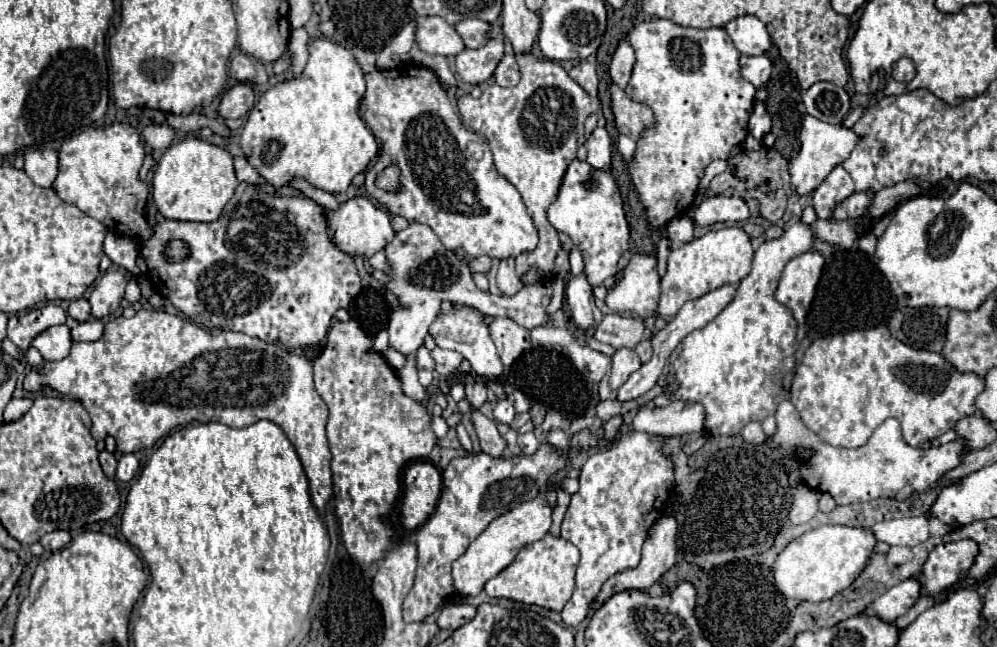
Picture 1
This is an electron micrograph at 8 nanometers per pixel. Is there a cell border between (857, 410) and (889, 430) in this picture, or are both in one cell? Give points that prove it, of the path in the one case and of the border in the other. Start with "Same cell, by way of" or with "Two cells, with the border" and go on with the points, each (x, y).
Two cells, with the border (843, 448), (851, 449), (864, 446), (873, 435), (873, 432), (887, 418), (892, 417), (900, 422), (905, 442), (909, 446), (922, 447)

